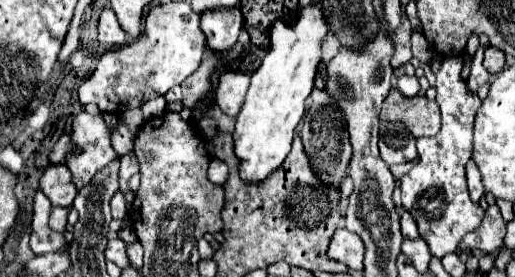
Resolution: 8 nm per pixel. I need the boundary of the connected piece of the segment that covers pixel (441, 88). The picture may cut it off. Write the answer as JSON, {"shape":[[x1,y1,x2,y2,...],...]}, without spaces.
{"shape":[[462,57,442,61,440,71,436,73,436,103,442,111,442,129,434,137,416,139,420,163,400,179,402,207,414,217,420,237,428,243,430,253,438,259,454,253,462,237,478,229,484,219,484,209,478,203,472,203,468,195,464,175,464,167,472,155,474,115,482,101,478,95,468,93,466,81,460,77,460,69]]}

